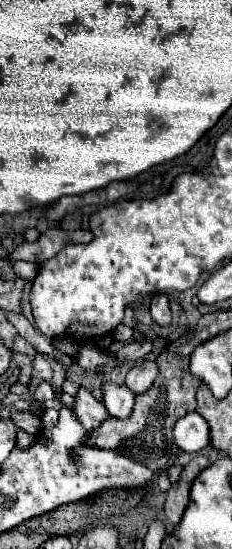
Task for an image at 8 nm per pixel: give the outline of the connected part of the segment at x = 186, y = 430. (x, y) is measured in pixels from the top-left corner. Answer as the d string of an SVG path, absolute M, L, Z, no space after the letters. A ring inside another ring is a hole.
M190 412L174 426L174 442L180 452L198 452L210 444L208 422L198 414Z

